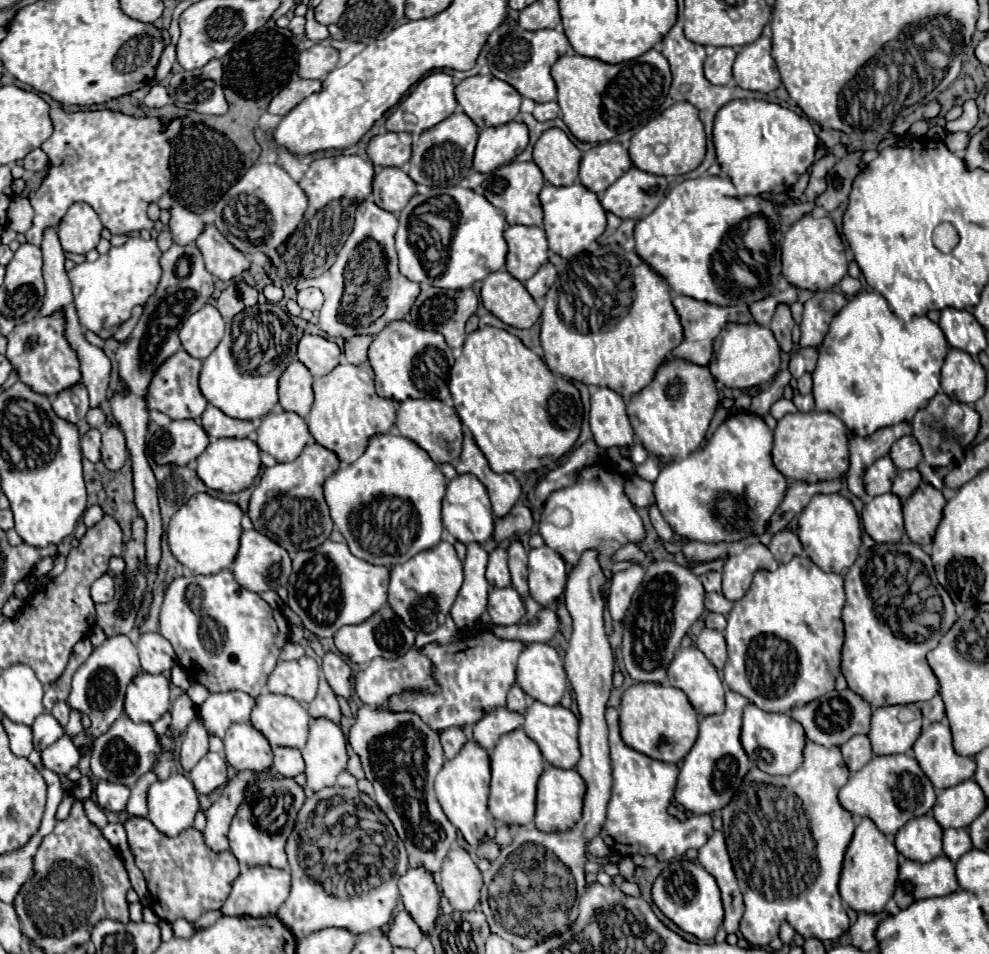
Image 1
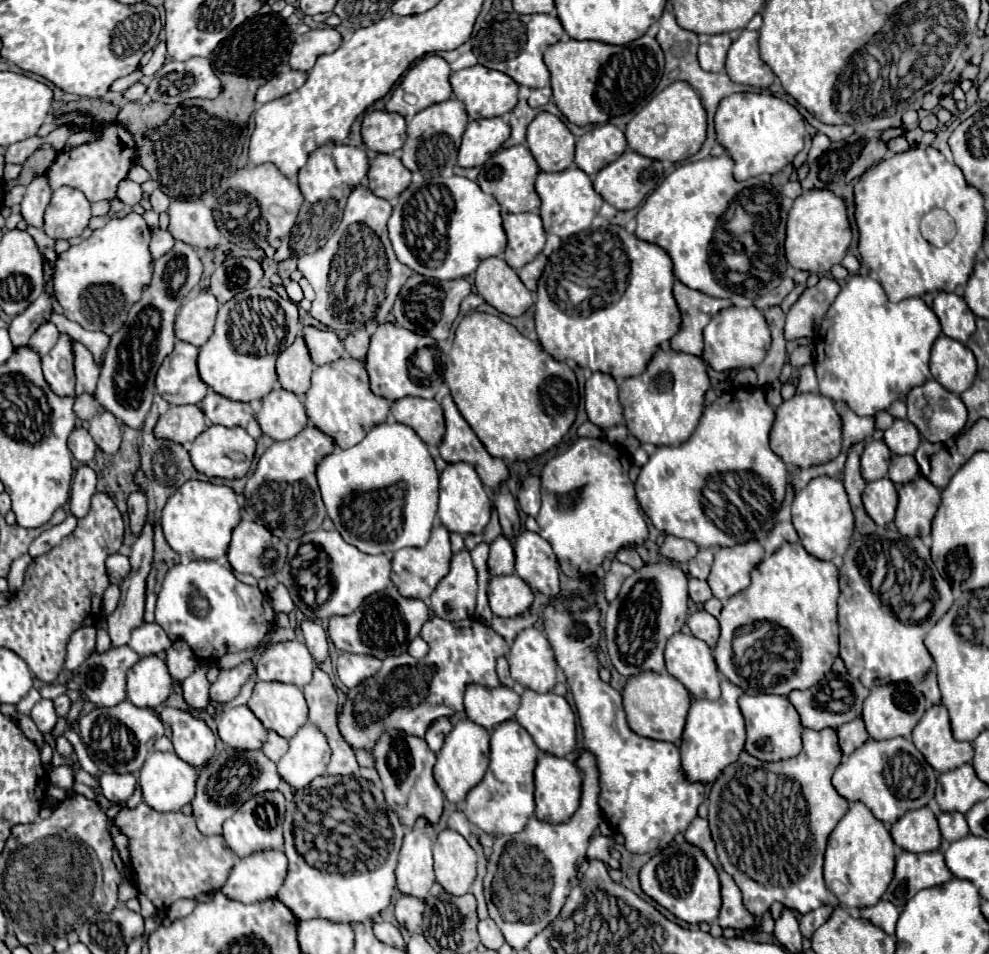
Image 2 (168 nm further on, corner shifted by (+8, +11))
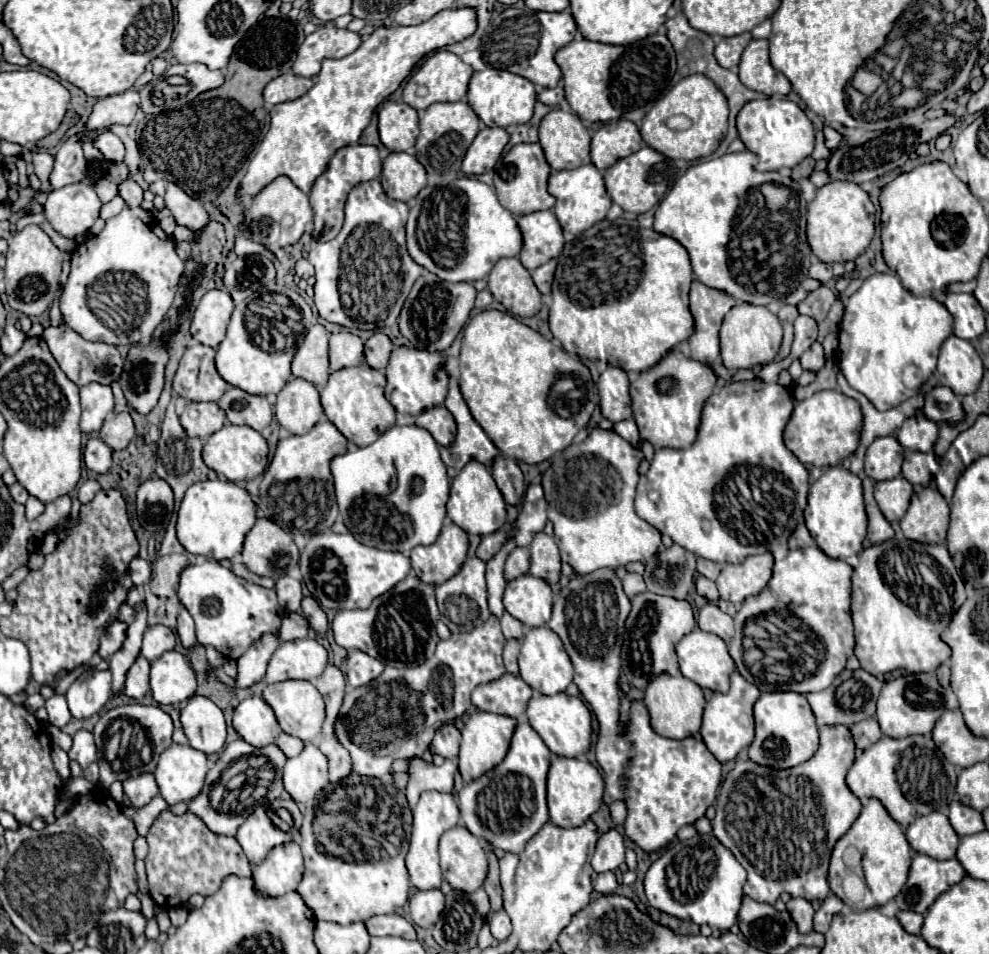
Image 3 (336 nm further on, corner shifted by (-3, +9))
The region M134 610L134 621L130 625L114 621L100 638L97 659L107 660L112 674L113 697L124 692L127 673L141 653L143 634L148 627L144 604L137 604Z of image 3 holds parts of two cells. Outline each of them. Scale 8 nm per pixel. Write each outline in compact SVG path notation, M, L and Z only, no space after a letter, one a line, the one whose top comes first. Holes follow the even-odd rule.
M137 604L134 610L134 621L128 625L125 642L123 642L121 649L111 655L111 657L106 657L110 673L112 674L111 695L113 697L117 697L121 692L124 692L127 673L141 653L143 634L148 627L146 621L147 612L144 604Z
M114 621L100 638L97 659L106 660L106 657L114 655L125 642L128 624L123 621Z

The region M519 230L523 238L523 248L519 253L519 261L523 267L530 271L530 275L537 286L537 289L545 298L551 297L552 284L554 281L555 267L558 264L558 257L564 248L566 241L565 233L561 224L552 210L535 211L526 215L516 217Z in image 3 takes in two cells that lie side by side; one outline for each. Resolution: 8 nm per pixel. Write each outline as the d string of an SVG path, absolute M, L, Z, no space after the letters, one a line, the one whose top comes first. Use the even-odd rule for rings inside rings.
M552 210L535 211L516 217L523 238L519 261L528 271L558 258L566 241L561 224Z
M558 258L551 259L547 261L544 265L540 265L530 272L530 275L537 286L537 289L545 298L551 297L552 294L552 284L554 281L555 267L557 267Z

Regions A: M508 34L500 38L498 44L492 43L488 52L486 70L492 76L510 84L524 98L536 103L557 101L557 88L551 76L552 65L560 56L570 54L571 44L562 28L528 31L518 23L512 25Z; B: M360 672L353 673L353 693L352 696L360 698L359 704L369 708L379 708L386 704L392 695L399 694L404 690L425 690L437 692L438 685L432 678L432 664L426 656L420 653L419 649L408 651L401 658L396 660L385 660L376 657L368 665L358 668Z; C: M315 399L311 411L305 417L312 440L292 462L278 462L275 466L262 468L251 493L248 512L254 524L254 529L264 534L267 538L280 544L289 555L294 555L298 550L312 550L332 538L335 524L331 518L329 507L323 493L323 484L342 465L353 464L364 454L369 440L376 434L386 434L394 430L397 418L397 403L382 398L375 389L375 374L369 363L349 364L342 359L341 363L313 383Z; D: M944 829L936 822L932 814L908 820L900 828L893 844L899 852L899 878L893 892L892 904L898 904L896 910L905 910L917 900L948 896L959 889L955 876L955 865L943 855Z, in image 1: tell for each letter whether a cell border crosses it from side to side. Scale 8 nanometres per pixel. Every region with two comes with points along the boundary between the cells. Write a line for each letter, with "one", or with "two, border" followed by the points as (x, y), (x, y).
A: one
B: one
C: two, border (312, 440), (330, 449), (342, 464)
D: two, border (942, 855), (938, 855), (925, 862), (900, 856)

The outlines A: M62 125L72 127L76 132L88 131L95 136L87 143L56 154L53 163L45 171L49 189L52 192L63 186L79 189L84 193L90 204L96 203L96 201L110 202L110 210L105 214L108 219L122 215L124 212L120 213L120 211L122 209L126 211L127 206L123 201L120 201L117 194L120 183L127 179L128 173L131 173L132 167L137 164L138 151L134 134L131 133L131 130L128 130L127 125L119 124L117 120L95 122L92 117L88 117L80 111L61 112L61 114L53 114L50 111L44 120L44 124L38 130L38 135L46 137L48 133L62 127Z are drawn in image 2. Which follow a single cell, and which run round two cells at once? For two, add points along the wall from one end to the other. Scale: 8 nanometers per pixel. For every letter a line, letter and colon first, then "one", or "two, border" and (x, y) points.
A: one

